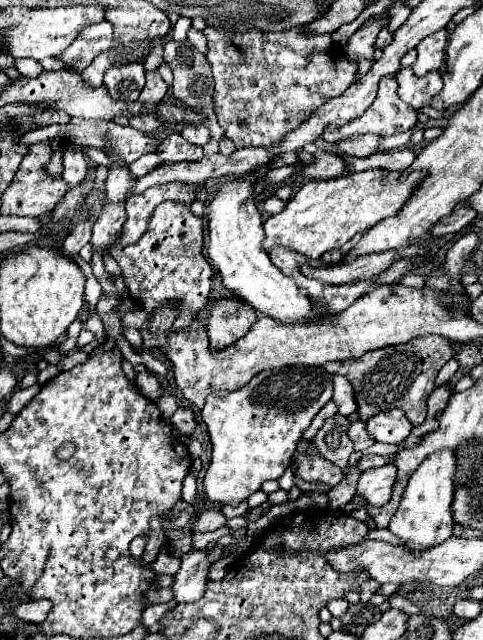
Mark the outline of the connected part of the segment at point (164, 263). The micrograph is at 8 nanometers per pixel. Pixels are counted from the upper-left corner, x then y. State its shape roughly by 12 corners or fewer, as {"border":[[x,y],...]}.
{"border":[[167,201],[111,257],[147,313],[179,299],[175,327],[205,307],[213,269],[201,219]]}

